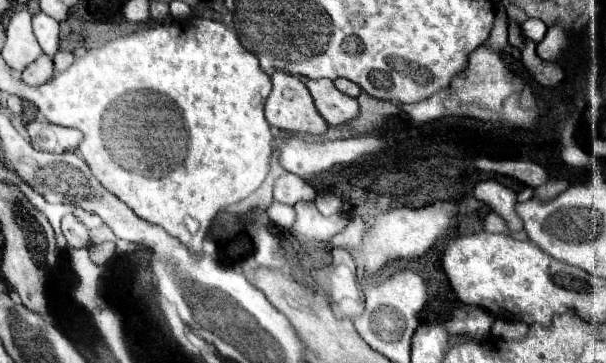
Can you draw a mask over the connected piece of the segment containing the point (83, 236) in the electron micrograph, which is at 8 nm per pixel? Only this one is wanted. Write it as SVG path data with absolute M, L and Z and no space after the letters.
M67 214L61 220L61 230L69 248L87 248L91 246L91 236L85 224L81 224L73 214Z

